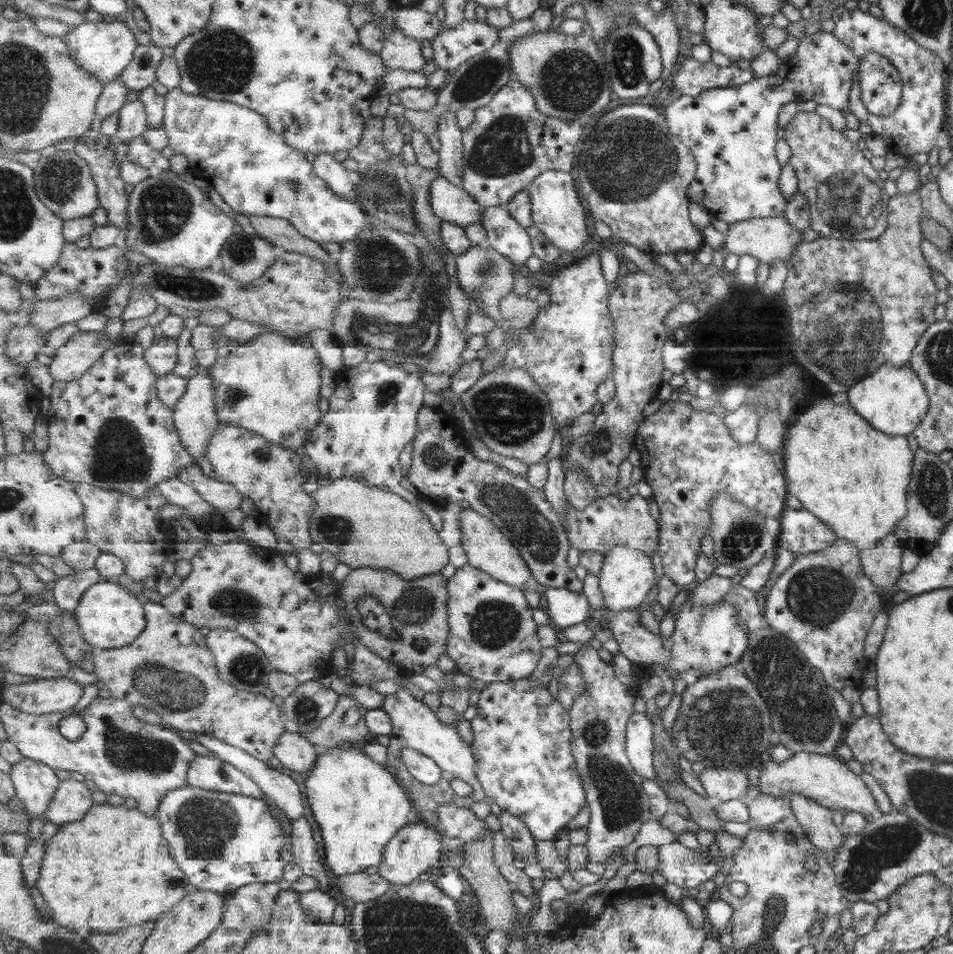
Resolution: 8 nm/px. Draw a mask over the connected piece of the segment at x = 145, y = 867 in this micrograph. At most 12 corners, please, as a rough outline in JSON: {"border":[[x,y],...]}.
{"border":[[96,804],[46,842],[51,920],[82,934],[187,897],[157,816]]}

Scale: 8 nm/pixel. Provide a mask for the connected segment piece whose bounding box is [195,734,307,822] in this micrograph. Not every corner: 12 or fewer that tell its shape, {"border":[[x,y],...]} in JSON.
{"border":[[211,734],[196,740],[245,771],[291,822],[307,806],[289,771]]}

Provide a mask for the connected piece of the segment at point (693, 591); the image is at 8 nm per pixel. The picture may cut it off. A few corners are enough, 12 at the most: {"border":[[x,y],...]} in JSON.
{"border":[[709,575],[689,588],[690,604],[724,600],[735,578]]}

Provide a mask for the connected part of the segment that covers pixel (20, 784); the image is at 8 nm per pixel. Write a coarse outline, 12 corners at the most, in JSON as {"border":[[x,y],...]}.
{"border":[[25,758],[10,776],[33,818],[47,810],[62,781],[55,769]]}

